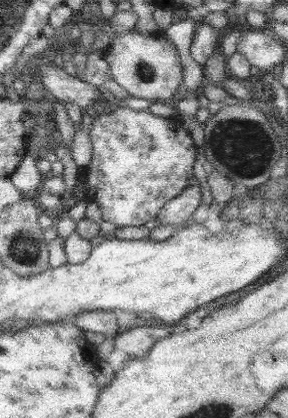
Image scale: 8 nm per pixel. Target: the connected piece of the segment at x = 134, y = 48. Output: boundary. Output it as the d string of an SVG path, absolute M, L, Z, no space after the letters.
M133 30L129 34L116 35L113 46L106 50L104 56L109 63L111 79L126 90L127 94L145 100L161 100L163 104L167 102L167 106L176 109L173 97L182 84L182 66L171 40L146 37Z

